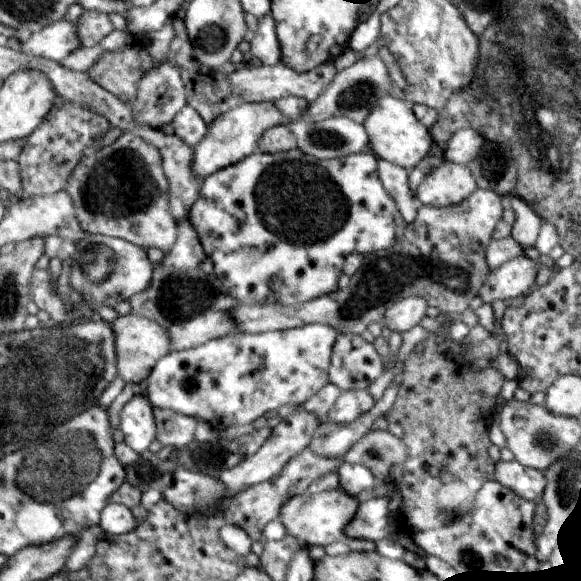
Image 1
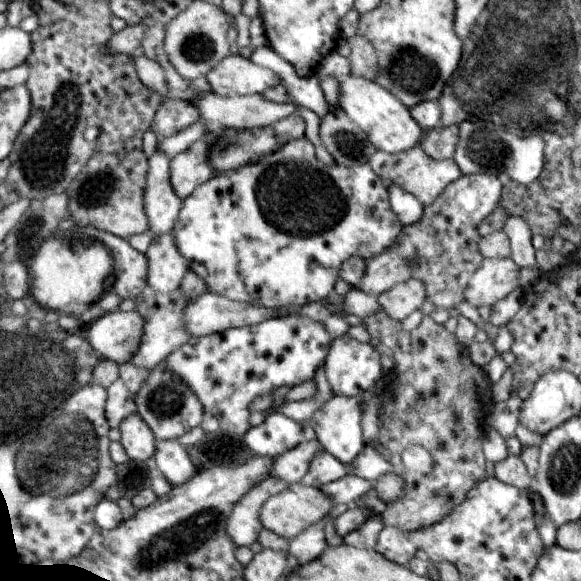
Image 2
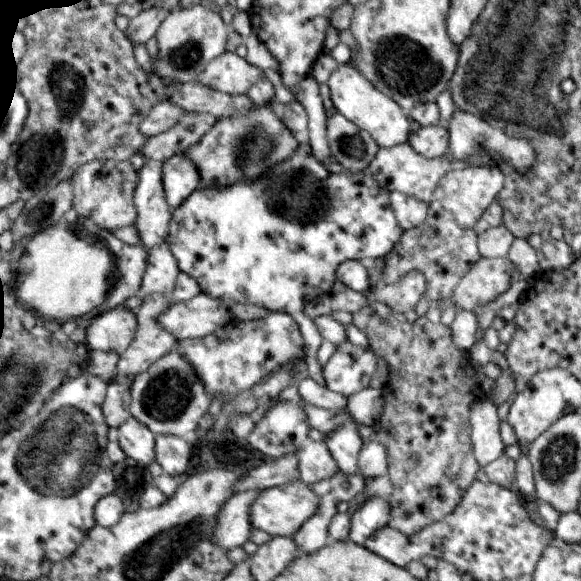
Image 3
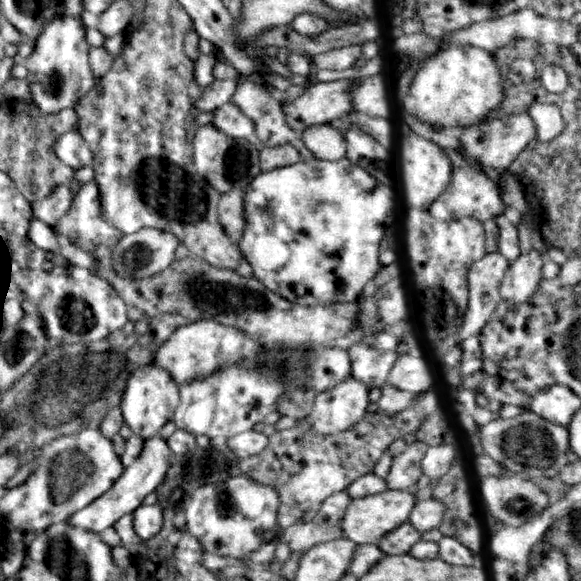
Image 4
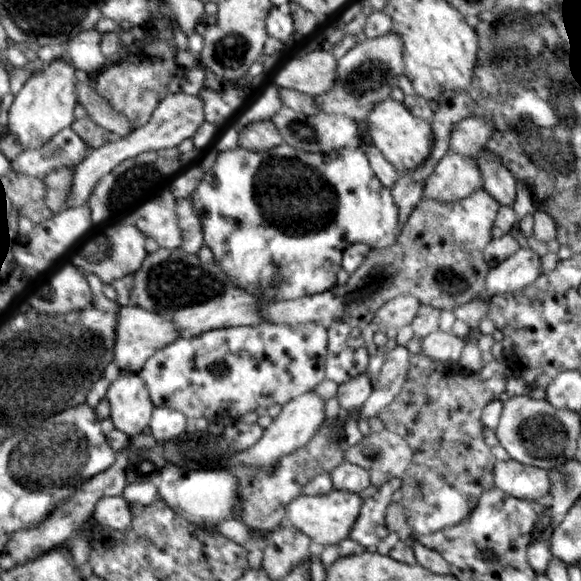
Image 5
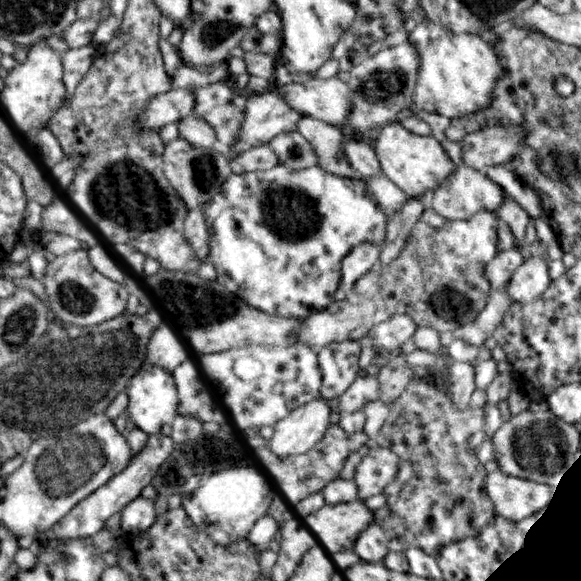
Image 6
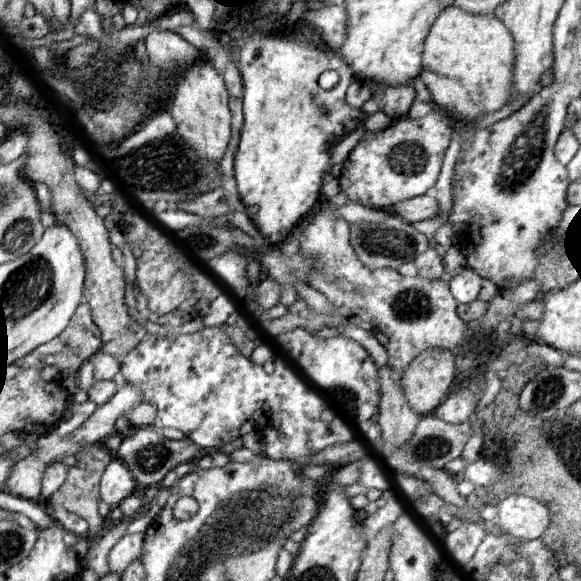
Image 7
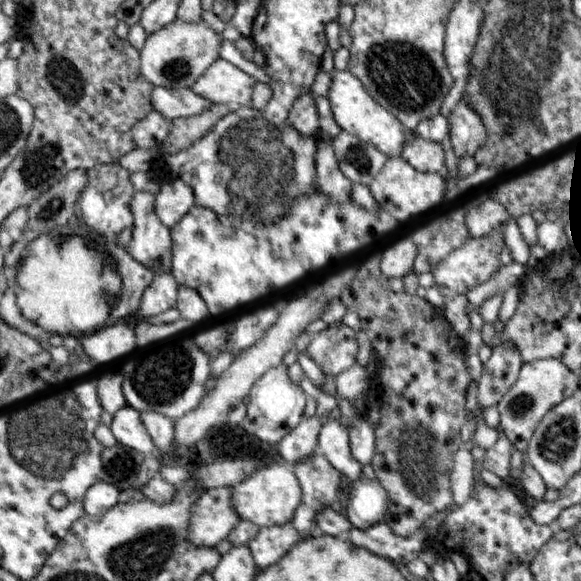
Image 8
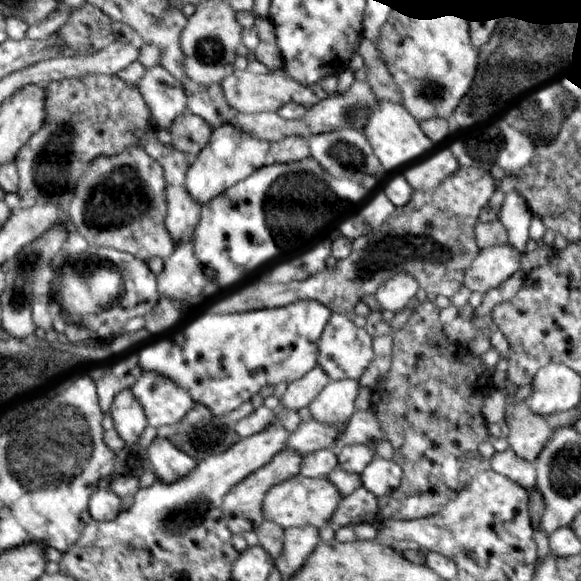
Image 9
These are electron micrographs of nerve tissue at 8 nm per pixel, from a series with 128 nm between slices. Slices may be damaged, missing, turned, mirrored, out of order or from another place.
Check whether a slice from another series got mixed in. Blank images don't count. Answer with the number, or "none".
7

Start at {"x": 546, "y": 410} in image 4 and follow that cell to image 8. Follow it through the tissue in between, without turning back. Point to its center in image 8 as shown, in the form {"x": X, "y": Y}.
{"x": 542, "y": 384}

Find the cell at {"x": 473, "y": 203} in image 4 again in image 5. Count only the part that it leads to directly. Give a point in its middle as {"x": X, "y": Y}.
{"x": 456, "y": 177}

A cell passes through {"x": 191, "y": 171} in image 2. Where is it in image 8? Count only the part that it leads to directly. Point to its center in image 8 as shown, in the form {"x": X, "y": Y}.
{"x": 176, "y": 199}

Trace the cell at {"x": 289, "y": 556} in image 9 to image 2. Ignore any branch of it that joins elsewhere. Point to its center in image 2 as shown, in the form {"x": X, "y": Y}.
{"x": 308, "y": 547}

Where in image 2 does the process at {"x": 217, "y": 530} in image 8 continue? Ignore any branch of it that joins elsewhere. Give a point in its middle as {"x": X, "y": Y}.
{"x": 244, "y": 528}

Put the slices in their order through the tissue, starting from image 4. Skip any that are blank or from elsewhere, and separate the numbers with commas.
4, 6, 5, 1, 9, 2, 3, 8

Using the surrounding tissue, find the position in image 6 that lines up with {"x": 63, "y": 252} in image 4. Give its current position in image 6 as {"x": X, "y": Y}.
{"x": 65, "y": 243}

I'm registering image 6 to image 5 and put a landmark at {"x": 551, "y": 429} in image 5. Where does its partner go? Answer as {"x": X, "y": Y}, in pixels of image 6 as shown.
{"x": 547, "y": 440}

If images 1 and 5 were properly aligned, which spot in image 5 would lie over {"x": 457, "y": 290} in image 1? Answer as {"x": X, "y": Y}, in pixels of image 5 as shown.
{"x": 451, "y": 284}

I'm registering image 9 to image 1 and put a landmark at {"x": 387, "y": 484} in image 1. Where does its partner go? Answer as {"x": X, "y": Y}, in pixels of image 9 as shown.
{"x": 381, "y": 474}

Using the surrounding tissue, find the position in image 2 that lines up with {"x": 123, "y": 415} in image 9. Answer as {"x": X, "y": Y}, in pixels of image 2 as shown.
{"x": 132, "y": 430}

